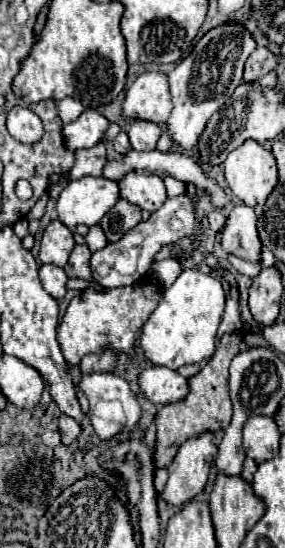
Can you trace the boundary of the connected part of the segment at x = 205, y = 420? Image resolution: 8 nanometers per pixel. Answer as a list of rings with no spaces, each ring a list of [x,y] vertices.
[[[224,334],[220,340],[220,346],[216,348],[214,356],[210,362],[200,370],[200,374],[192,376],[188,380],[190,384],[190,394],[176,404],[166,404],[158,414],[156,414],[156,452],[154,452],[154,462],[156,468],[168,468],[180,448],[190,438],[198,438],[204,432],[218,432],[224,430],[230,424],[232,418],[232,402],[228,396],[228,366],[230,360],[240,352],[238,342],[242,342],[240,334]]]

